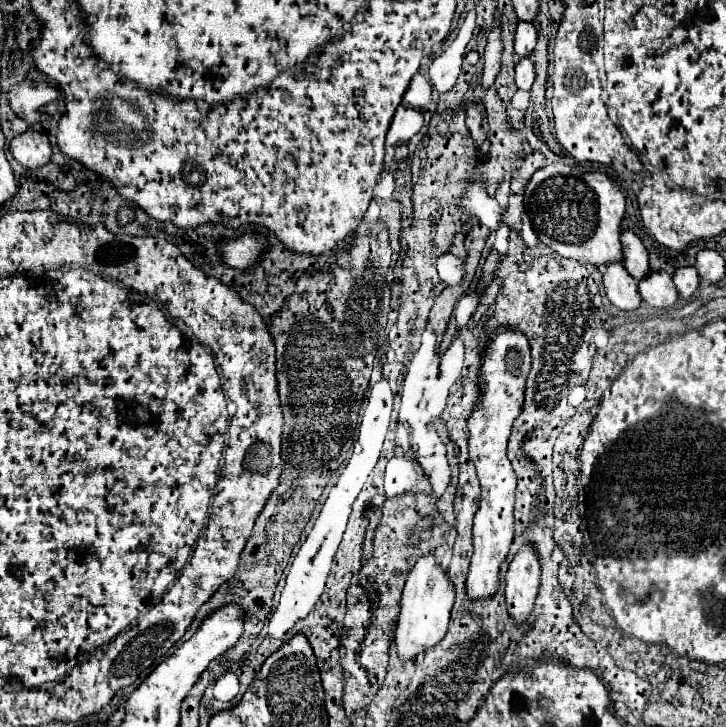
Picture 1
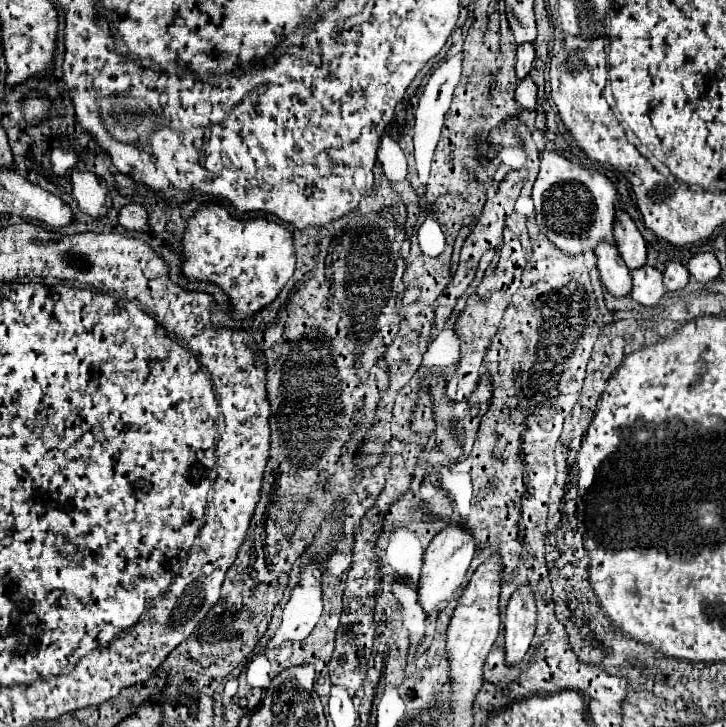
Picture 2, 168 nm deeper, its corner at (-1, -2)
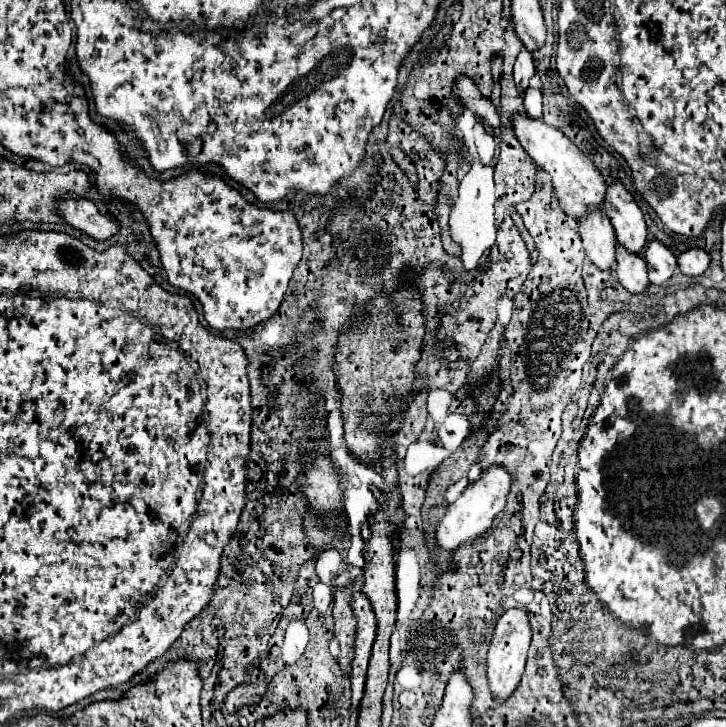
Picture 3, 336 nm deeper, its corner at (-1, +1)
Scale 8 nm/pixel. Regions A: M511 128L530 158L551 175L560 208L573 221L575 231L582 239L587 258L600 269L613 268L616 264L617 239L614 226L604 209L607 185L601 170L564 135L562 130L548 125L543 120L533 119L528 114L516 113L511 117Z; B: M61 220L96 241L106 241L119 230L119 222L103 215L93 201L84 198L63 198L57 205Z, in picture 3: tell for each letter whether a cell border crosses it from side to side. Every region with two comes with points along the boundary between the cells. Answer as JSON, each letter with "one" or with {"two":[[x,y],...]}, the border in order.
{"A":{"two":[[602,204],[591,206],[584,215],[579,216],[573,221]]},"B":"one"}

